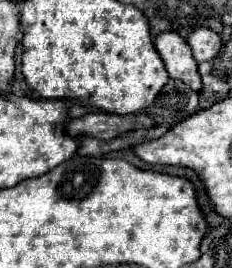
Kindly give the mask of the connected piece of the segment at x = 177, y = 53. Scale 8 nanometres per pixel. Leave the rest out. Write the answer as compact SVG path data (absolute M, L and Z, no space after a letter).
M162 33L160 37L156 37L154 47L164 61L168 75L172 79L184 81L190 89L200 93L202 77L198 71L198 63L192 57L190 45L178 33Z

